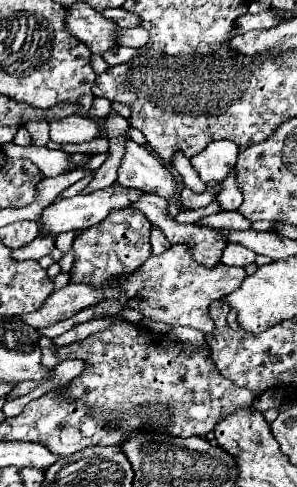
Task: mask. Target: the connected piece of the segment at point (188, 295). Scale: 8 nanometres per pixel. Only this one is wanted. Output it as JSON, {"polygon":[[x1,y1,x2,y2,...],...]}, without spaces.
{"polygon":[[176,243,162,255,152,255,126,281,122,281,118,285,120,293,122,293,120,297,110,297,96,305,90,305,90,307,82,309,78,315,66,319,66,321,60,321,58,325,52,325,50,329,42,329,40,333,54,339,78,323,86,323,86,321,106,317,106,315,120,315,126,309,134,309,134,311,142,313,144,319,160,321,170,327,186,325,186,327,194,327,194,329,202,331,204,335,212,335,214,321,208,317,208,305,214,299,234,293,244,277,246,277,246,271,242,267,230,267,224,263,206,267,194,259,194,255,190,253,190,247,186,247,184,243]]}

